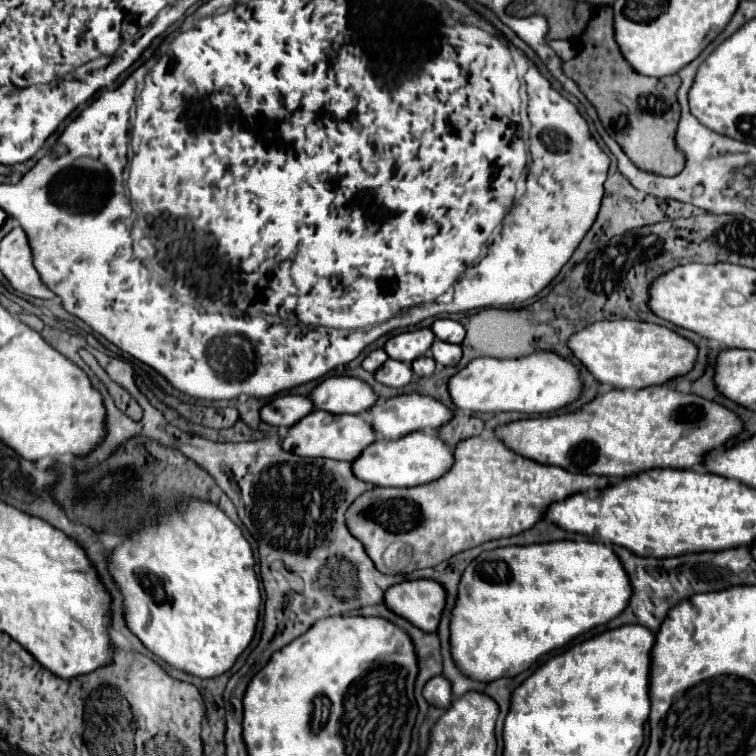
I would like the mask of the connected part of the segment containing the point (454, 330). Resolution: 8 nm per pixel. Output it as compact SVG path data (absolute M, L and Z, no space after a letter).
M436 319L432 325L432 331L440 341L448 341L448 343L456 343L456 345L460 345L464 341L464 333L466 333L464 327L452 319Z

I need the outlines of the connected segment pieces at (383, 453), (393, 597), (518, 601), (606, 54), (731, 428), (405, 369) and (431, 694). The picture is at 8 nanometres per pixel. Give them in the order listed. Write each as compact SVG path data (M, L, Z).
M418 431L398 441L372 443L352 463L352 469L356 477L378 487L416 487L440 479L452 469L452 463L454 463L454 453L438 435Z
M434 579L404 581L386 591L386 605L426 633L438 629L444 603L444 587Z
M552 541L486 551L468 565L458 587L458 601L450 621L452 657L476 681L516 677L540 655L560 649L578 635L612 621L624 611L630 597L632 585L618 555L594 541Z
M612 7L600 9L590 19L580 41L584 47L574 59L564 63L564 73L580 85L582 93L598 109L598 117L608 135L616 139L630 161L640 169L654 171L658 175L678 175L686 163L684 153L676 147L674 141L680 119L680 105L676 99L680 77L646 77L628 65L614 39Z
M660 385L660 387L638 389L638 391L634 389L610 391L610 393L598 395L590 405L582 407L576 413L514 421L504 427L498 427L496 435L504 439L504 443L512 451L544 465L558 465L568 469L570 473L584 473L584 475L632 477L648 469L660 469L660 467L692 469L696 465L702 465L704 455L724 447L730 439L738 437L742 431L744 431L742 419L734 411L726 409L724 405Z
M388 359L378 371L376 371L376 381L388 385L388 387L404 387L408 385L412 379L412 367L402 363L402 361L396 361L396 359Z
M434 677L424 687L424 697L430 705L436 707L450 707L452 703L452 689L446 677Z

